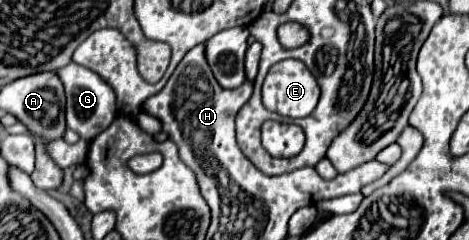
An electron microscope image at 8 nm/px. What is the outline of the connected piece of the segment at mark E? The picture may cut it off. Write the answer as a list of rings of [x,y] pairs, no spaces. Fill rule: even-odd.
[[[286,59],[270,67],[262,85],[266,109],[284,117],[306,117],[314,111],[320,89],[302,61]]]

